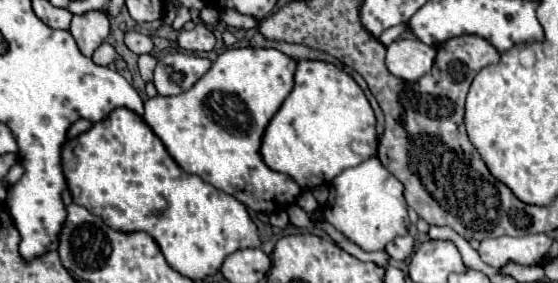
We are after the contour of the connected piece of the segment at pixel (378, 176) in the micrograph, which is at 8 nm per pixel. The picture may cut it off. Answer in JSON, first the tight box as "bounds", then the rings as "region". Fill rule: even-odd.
{"bounds":[321,158,409,252],"region":[[[377,158],[365,160],[361,166],[345,168],[329,186],[329,200],[321,208],[325,220],[329,220],[347,240],[367,252],[383,250],[387,242],[407,234],[409,216],[403,198],[403,186],[389,170],[381,166]]]}

